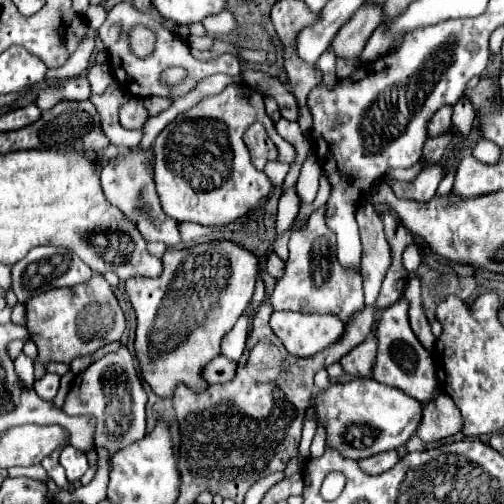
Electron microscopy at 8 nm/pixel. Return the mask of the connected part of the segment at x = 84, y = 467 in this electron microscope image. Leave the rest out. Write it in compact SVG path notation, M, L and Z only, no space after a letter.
M66 445L60 453L60 465L66 469L66 477L70 483L78 481L88 471L88 461L84 451L74 449L72 445Z

